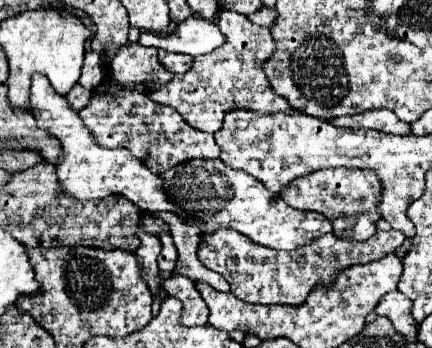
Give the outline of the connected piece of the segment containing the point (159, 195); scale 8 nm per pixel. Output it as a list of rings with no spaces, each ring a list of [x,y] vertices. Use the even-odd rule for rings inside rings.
[[[35,73],[31,77],[31,93],[29,93],[31,113],[37,121],[37,127],[45,129],[49,135],[57,137],[61,141],[61,155],[57,163],[57,175],[63,185],[63,189],[69,193],[69,197],[75,197],[79,201],[87,199],[103,199],[107,195],[123,195],[133,205],[137,205],[141,211],[147,213],[161,213],[171,211],[183,217],[185,213],[173,205],[163,189],[163,179],[155,175],[149,167],[141,163],[141,159],[133,157],[129,149],[107,149],[97,145],[91,131],[81,121],[79,113],[69,107],[67,99],[59,95],[51,83],[45,79],[45,75]]]

